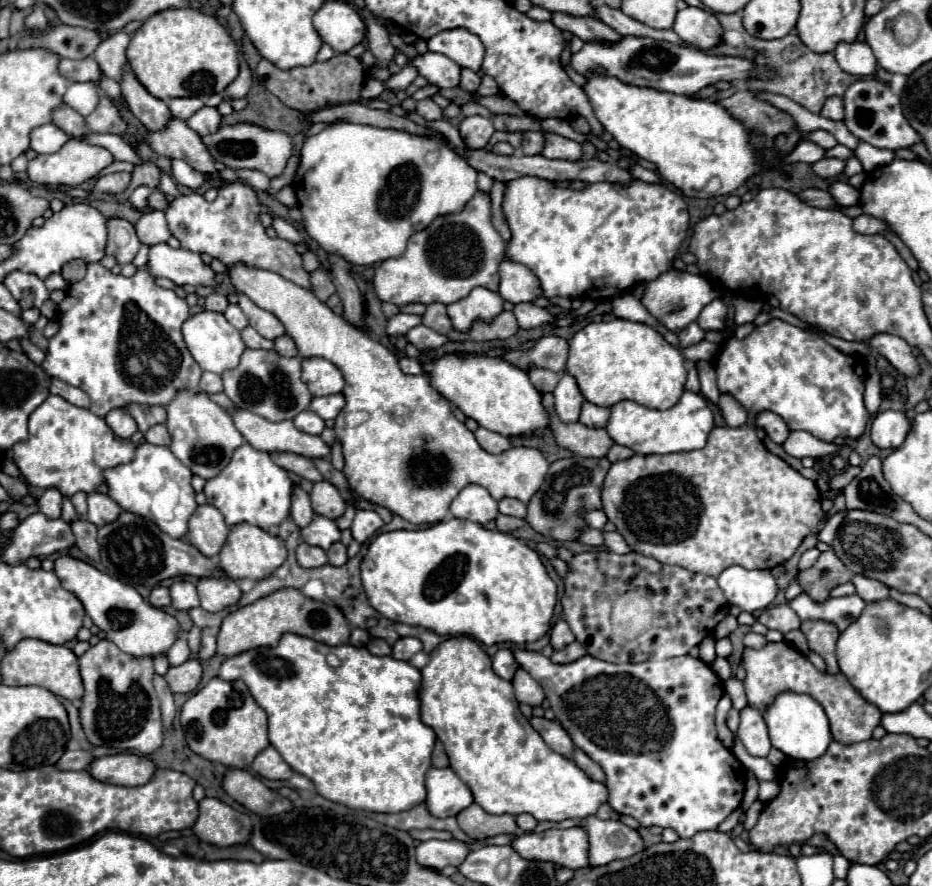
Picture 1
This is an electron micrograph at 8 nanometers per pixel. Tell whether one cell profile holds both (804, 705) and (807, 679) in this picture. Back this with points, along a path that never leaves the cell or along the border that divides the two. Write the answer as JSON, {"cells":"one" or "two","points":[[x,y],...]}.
{"cells":"two","points":[[762,713],[783,692],[808,694],[823,707],[829,719],[832,741]]}

